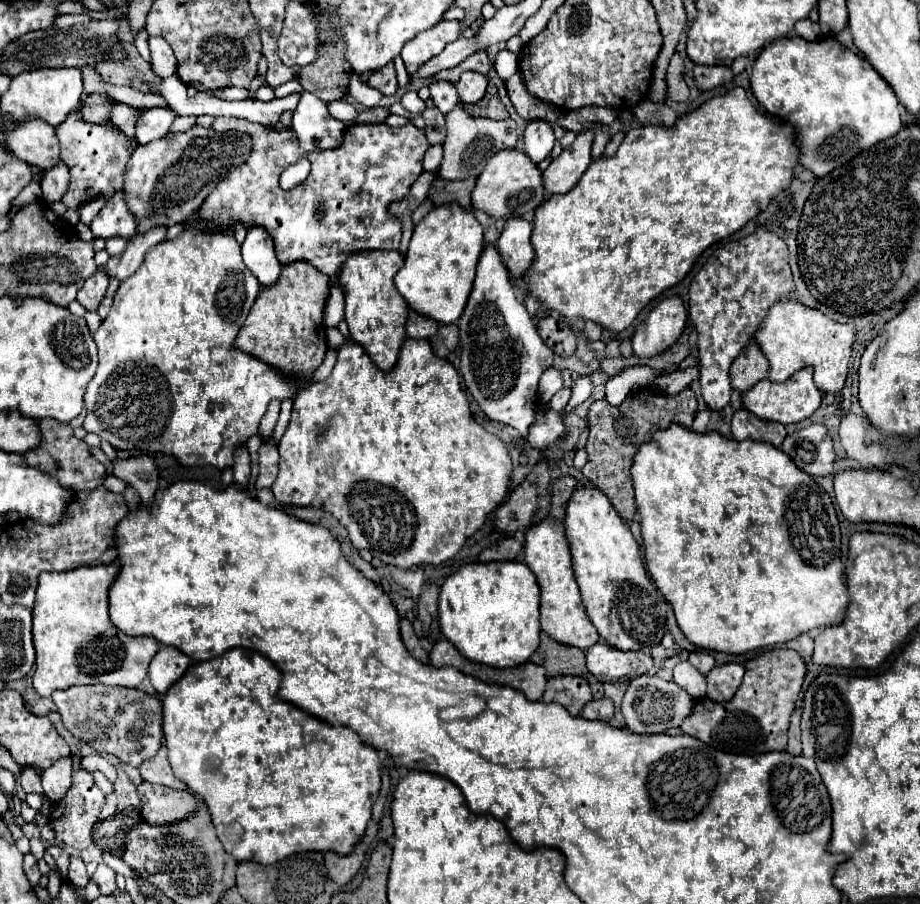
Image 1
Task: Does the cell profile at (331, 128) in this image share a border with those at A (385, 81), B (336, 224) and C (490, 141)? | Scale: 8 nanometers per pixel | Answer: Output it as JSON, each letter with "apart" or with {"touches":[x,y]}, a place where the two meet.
{"A":"apart","B":{"touches":[317,146]},"C":"apart"}

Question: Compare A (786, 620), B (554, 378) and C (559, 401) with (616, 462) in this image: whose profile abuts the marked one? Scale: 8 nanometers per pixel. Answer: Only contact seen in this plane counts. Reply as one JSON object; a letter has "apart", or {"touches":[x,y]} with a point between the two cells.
{"A":{"touches":[636,455]},"B":"apart","C":"apart"}

